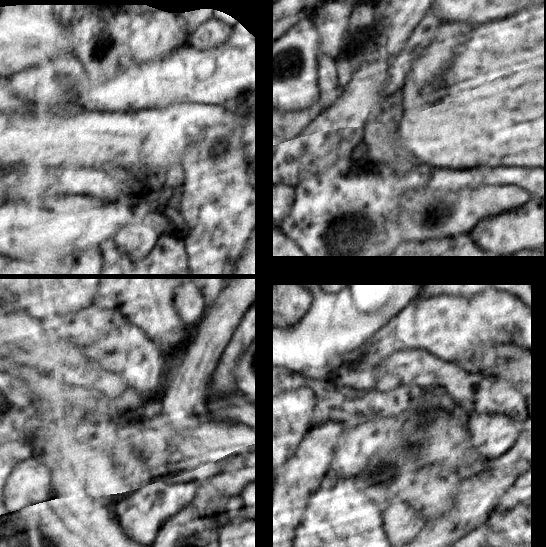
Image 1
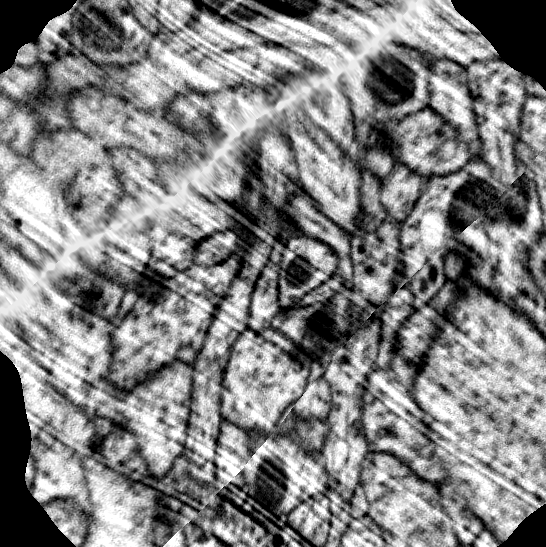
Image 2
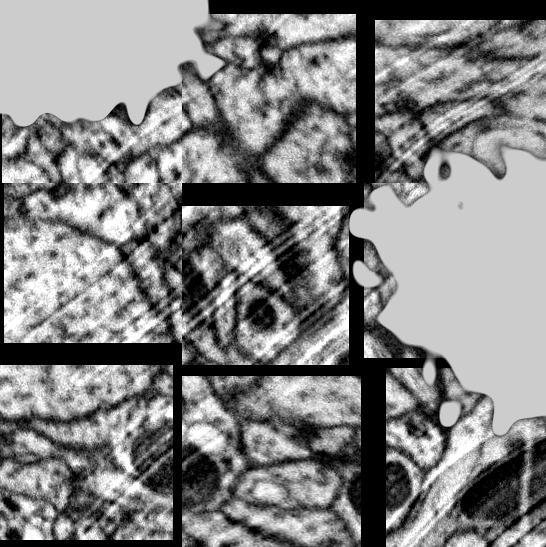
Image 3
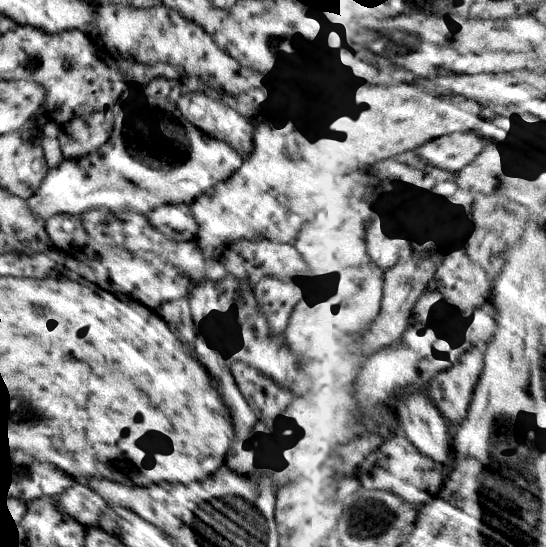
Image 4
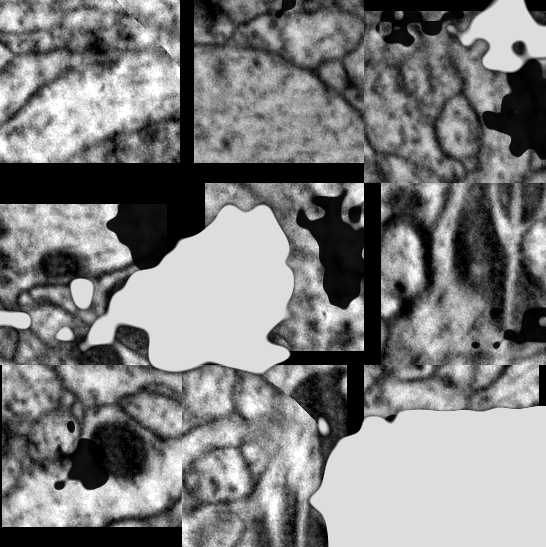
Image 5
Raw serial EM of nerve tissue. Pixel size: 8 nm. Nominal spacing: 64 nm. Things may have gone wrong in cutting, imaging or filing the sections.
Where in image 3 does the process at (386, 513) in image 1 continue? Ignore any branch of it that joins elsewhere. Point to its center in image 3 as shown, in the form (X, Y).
(142, 177)

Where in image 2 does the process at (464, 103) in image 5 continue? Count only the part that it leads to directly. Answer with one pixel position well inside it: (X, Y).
(307, 262)

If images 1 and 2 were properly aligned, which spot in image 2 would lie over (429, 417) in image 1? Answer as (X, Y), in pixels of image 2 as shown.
(268, 491)

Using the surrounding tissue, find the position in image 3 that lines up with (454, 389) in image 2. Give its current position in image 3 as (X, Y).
(92, 284)

